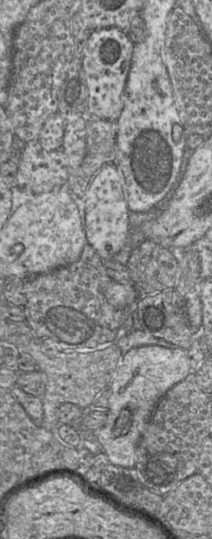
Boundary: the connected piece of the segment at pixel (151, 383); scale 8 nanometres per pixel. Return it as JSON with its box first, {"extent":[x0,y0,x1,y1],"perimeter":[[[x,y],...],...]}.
{"extent":[93,345,190,468],"perimeter":[[[144,345],[122,354],[109,384],[107,422],[99,430],[93,430],[109,463],[125,468],[135,466],[137,445],[157,403],[190,372],[186,350],[179,347]]]}

